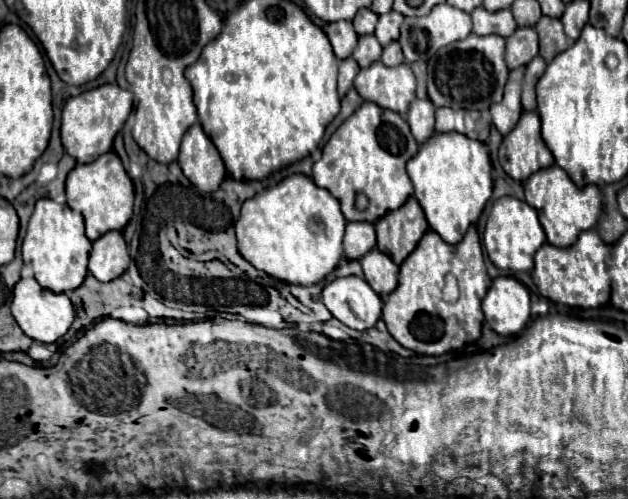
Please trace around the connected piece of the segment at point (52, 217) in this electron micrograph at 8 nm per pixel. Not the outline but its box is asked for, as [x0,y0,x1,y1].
[21,198,91,292]

